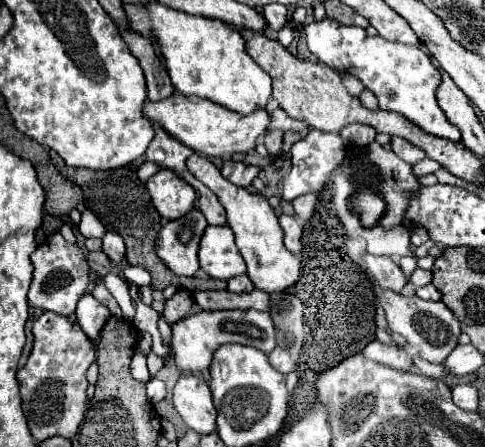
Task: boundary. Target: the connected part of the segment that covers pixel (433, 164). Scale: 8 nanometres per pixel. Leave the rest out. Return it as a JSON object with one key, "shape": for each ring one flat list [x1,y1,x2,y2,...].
{"shape":[[422,159,418,161,416,165,412,165,412,173,416,177,422,177,422,175,428,175,428,173,434,173,440,169,440,163,438,161,432,161,432,159]]}

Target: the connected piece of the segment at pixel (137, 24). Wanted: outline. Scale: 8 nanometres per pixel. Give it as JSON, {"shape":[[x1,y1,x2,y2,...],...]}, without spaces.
{"shape":[[156,1,146,5,126,3,124,13,130,31,158,41,168,75,180,93,210,99,244,115,266,105,270,97,270,75,246,53,246,39,236,27,220,19,188,15]]}

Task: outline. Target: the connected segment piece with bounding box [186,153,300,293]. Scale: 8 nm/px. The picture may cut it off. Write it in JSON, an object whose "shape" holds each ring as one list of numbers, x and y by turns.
{"shape":[[198,153,190,155,186,165,198,181,202,181,206,187,210,187,216,193,218,201,226,209,228,227,236,235,236,245,238,245,238,249,240,249,240,253,242,253,242,257,248,265,248,275,252,279,252,283,258,289,264,289,266,293,284,291,290,285,294,285,300,277,300,259,284,247,284,241,282,241,284,233,280,229,278,217,276,217,274,209,270,207,268,199,264,195,250,193,246,189,232,185,228,179,224,179,220,175,216,165,204,155,198,155]]}

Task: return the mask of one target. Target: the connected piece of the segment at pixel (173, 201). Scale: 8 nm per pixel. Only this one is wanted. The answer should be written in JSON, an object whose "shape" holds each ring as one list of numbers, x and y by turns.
{"shape":[[160,169,150,177,146,181,146,189,156,211,168,221,180,219,194,209,196,191,184,179,176,177,176,173,168,173,168,169]]}

